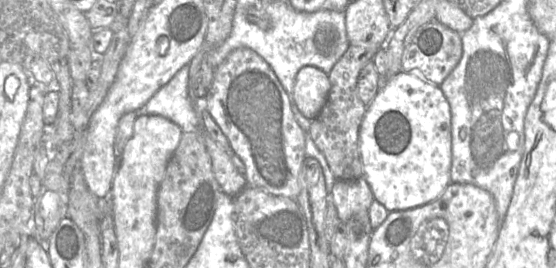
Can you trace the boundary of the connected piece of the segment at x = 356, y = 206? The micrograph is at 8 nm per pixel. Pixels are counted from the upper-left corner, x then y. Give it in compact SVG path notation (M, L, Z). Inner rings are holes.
M363 177L352 181L337 180L330 196L339 219L344 223L356 213L369 210L374 200L372 190Z

